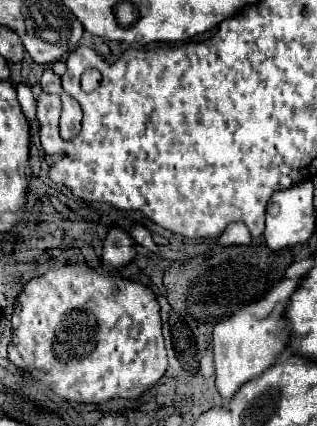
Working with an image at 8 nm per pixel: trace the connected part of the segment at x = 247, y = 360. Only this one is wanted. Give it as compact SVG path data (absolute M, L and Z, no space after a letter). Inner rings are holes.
M285 279L275 283L271 291L266 293L259 301L239 309L231 317L219 321L213 329L213 353L215 353L215 377L217 377L217 389L223 399L231 399L233 393L247 383L251 377L263 373L267 367L271 367L273 359L285 349L287 345L287 331L283 329L283 323L277 321L281 313L285 311L287 297L293 293L295 285L299 285L301 279Z

